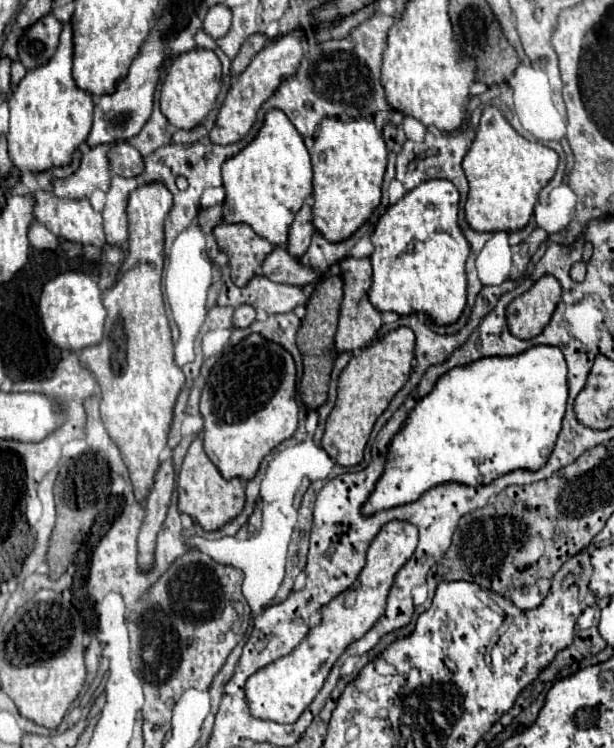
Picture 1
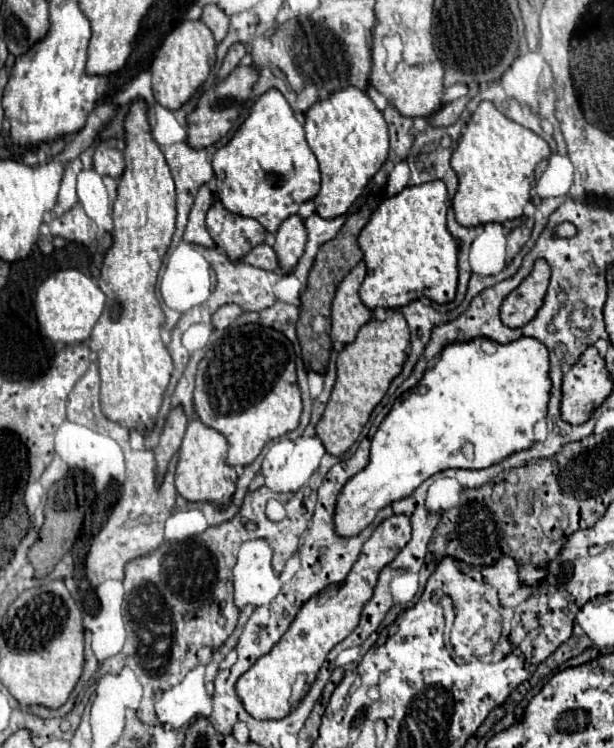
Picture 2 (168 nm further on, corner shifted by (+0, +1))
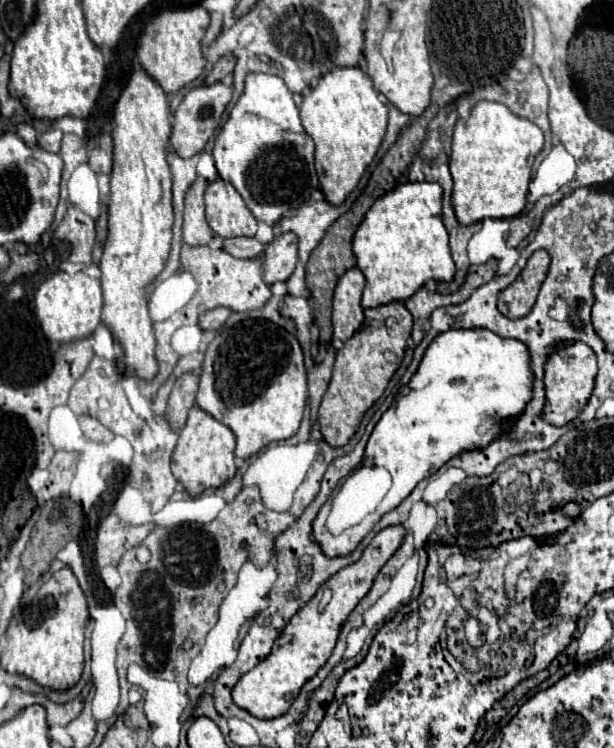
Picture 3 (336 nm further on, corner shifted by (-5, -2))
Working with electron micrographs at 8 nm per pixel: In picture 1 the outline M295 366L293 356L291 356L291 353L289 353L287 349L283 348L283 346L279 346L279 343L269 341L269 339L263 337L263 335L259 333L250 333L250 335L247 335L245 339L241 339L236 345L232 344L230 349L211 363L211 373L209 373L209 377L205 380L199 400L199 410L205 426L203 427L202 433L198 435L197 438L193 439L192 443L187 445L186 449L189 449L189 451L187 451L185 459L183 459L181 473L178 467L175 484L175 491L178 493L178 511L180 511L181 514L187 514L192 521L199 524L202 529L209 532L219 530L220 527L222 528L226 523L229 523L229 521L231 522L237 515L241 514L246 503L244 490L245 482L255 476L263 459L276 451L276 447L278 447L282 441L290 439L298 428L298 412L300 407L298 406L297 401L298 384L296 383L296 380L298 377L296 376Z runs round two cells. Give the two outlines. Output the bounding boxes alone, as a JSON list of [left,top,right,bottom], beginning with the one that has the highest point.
[[199,333,300,483],[175,435,245,532]]

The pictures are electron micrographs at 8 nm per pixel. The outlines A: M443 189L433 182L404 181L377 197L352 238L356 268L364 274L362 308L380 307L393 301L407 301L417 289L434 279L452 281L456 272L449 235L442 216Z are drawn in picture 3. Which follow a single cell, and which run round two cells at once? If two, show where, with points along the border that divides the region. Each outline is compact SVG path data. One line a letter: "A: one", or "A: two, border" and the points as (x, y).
A: one

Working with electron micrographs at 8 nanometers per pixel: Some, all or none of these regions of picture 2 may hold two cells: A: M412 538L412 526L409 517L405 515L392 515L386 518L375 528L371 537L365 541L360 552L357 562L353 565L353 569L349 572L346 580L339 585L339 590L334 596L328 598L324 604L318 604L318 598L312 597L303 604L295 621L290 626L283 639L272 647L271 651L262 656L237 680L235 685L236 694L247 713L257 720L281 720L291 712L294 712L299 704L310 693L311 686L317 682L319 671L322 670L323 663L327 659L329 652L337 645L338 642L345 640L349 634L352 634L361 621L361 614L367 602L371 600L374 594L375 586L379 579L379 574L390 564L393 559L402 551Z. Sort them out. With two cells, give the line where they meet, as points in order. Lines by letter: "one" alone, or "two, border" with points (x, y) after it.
A: one

